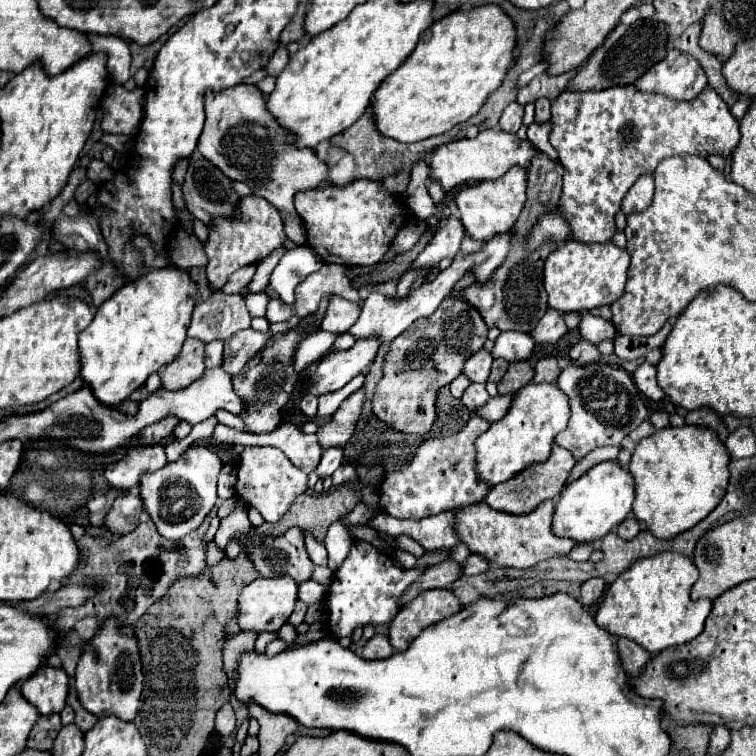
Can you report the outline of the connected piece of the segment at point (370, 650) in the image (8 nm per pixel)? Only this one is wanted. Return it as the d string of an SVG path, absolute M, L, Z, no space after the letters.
M375 634L371 640L365 642L361 654L365 660L379 660L379 658L389 658L393 654L393 646L389 644L389 638L383 634Z

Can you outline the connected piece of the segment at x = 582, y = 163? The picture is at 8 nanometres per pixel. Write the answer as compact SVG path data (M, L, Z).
M615 86L609 90L587 92L563 92L551 106L553 132L551 144L559 154L559 162L565 168L563 192L559 206L569 218L573 238L579 242L607 242L615 234L615 214L621 210L621 200L627 190L643 174L653 174L657 164L669 156L717 154L729 158L739 144L739 122L731 116L725 100L713 90L705 88L695 100L679 102L661 94L641 92L635 86Z

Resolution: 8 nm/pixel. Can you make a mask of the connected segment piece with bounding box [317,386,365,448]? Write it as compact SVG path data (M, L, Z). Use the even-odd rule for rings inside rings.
M363 386L357 392L353 392L347 400L341 402L341 406L333 414L333 418L327 422L327 426L321 426L317 432L319 444L323 448L347 444L347 440L355 432L355 424L361 416L363 402L365 402L365 388Z

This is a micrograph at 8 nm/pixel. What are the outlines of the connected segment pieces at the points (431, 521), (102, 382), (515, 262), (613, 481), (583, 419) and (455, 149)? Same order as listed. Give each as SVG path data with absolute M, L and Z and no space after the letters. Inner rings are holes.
M447 510L437 516L421 518L421 520L397 520L387 514L379 514L369 526L377 528L379 532L393 534L393 536L409 536L419 542L425 550L439 550L439 548L453 548L461 544L461 538L455 530L455 516L457 510Z
M159 268L119 288L103 302L93 322L79 334L81 376L105 406L115 406L145 384L147 376L181 352L195 308L197 282L179 268Z
M517 240L505 264L497 270L497 274L493 274L493 278L487 284L471 284L459 296L467 298L481 312L489 328L497 326L499 330L529 332L539 322L539 318L545 316L545 310L549 308L547 294L543 290L543 262L551 254L551 250L555 250L555 244L545 244L533 254L527 254L521 248L521 242Z
M609 460L593 466L579 480L563 488L553 516L553 532L575 542L595 542L603 538L609 530L621 524L629 514L635 498L635 480L629 470L625 470L617 460Z
M569 360L561 370L557 386L569 396L571 418L567 428L555 436L555 444L571 450L575 460L581 460L599 446L619 446L621 440L649 416L633 378L625 370L603 362L595 362L593 366L577 366L577 362Z
M483 130L475 138L463 138L449 144L441 144L427 154L423 154L423 162L431 170L431 178L441 184L445 192L459 184L467 182L479 182L479 180L495 180L501 178L511 166L523 166L527 168L531 158L535 156L535 148L527 140L519 140L515 134L509 132L495 132L495 130Z

